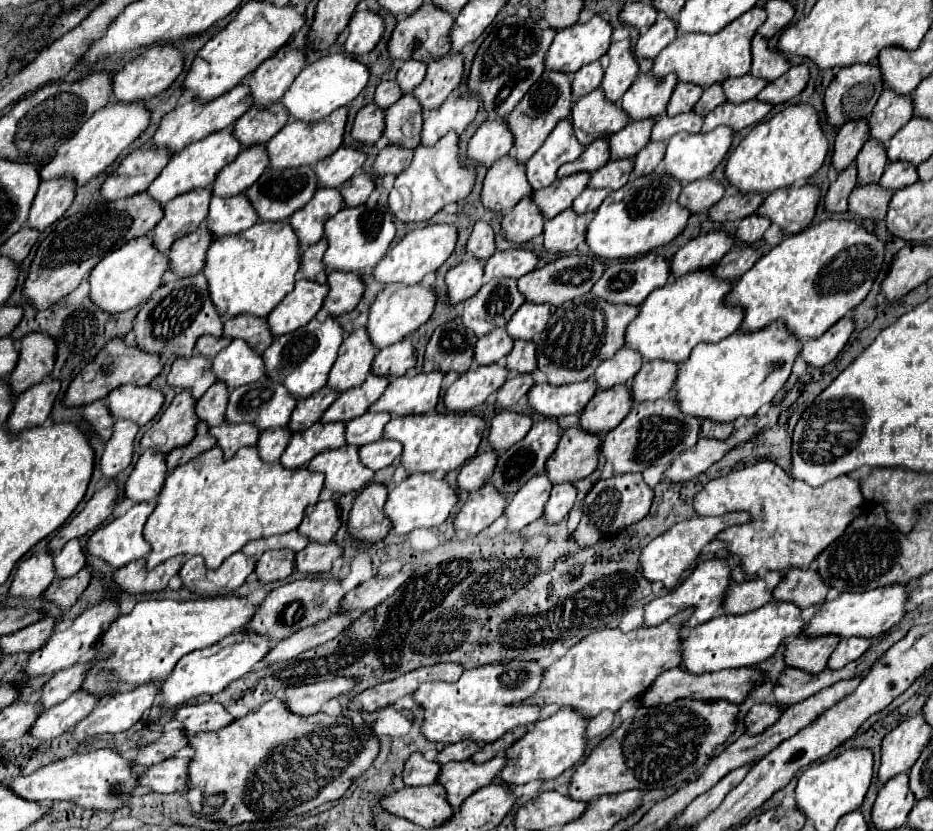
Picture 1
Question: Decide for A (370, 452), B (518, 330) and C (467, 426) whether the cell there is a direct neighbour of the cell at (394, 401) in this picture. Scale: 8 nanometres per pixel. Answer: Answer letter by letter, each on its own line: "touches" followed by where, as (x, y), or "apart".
A: apart
B: apart
C: touches (412, 414)

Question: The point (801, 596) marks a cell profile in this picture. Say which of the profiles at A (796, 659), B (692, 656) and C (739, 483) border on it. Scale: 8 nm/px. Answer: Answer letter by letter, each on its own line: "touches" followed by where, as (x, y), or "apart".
A: apart
B: touches (790, 601)
C: touches (799, 567)

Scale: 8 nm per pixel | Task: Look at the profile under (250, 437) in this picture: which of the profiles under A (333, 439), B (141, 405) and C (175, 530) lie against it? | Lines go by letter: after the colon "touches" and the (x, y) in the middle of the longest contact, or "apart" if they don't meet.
A: apart
B: apart
C: touches (235, 453)

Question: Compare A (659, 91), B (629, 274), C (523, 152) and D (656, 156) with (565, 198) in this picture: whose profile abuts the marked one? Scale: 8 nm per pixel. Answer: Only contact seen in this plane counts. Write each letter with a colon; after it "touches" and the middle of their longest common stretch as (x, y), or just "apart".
A: apart
B: apart
C: apart
D: apart

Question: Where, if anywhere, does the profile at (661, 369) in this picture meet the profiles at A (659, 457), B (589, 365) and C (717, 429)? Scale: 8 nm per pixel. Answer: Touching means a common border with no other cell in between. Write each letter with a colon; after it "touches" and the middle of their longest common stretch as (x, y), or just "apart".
A: touches (651, 400)
B: apart
C: apart

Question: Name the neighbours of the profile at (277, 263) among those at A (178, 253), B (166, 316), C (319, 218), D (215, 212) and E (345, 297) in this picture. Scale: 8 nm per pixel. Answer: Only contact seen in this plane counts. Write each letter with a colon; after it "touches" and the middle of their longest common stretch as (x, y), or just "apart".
A: touches (205, 255)
B: touches (209, 296)
C: touches (294, 233)
D: touches (236, 234)
E: apart

